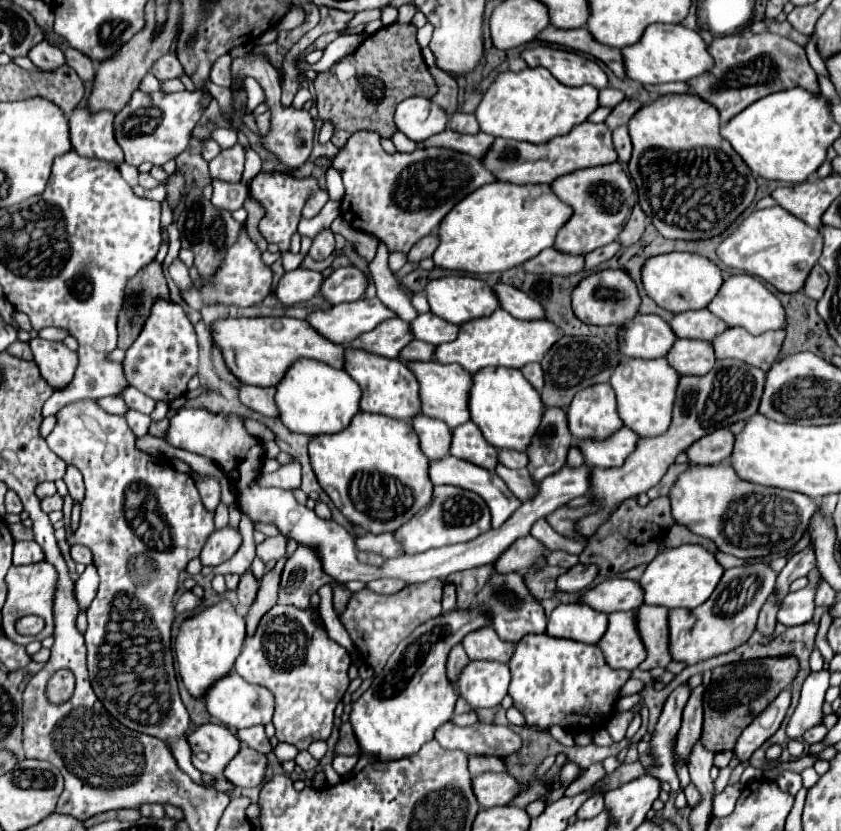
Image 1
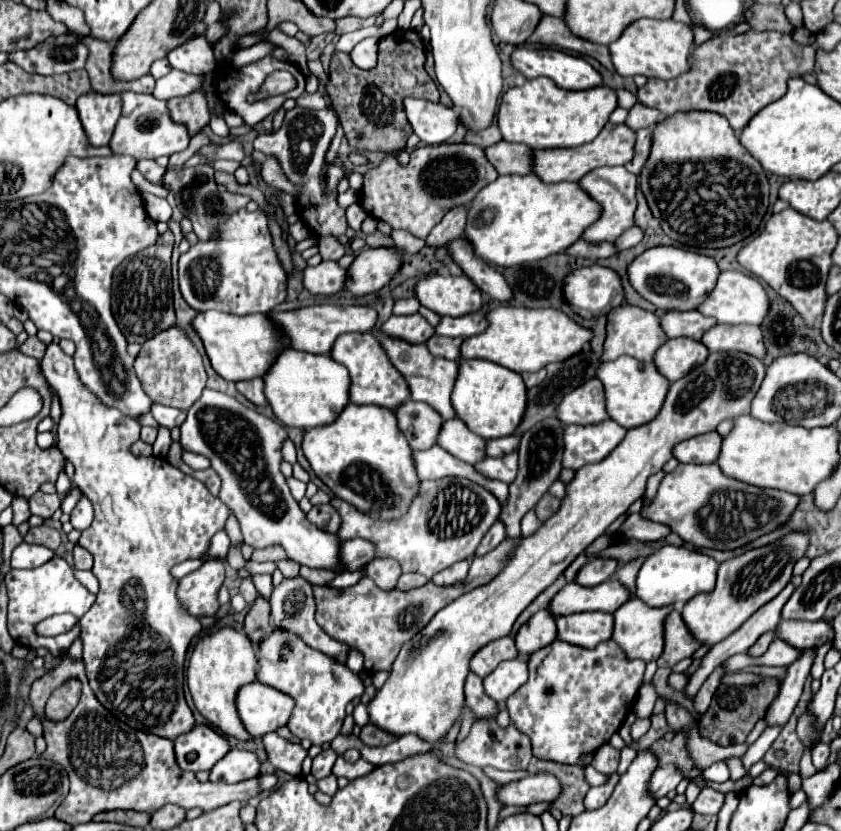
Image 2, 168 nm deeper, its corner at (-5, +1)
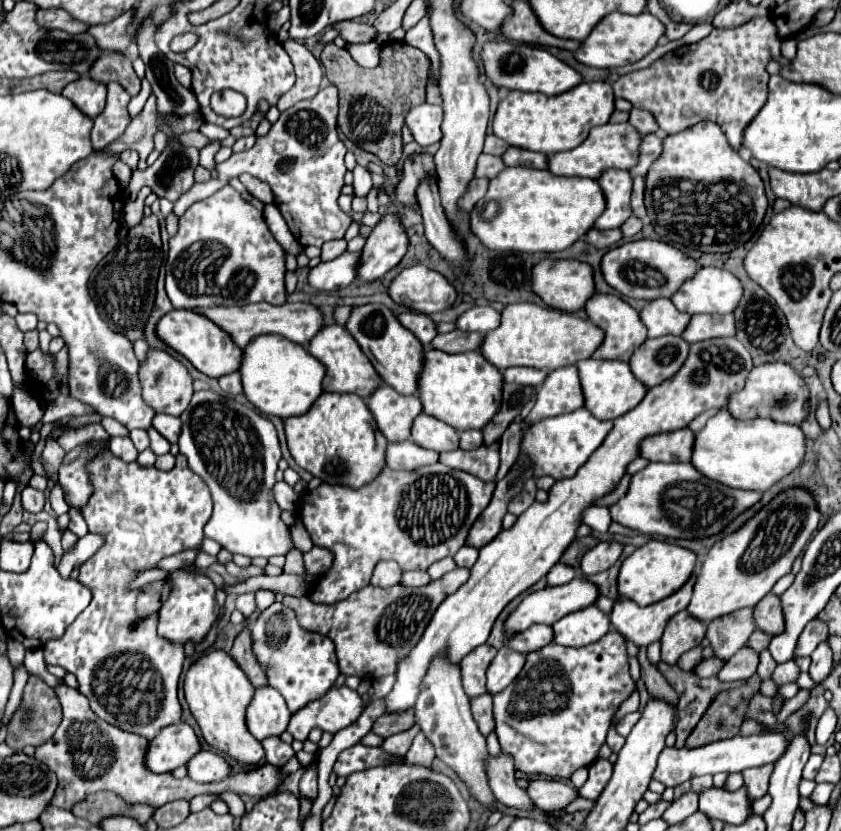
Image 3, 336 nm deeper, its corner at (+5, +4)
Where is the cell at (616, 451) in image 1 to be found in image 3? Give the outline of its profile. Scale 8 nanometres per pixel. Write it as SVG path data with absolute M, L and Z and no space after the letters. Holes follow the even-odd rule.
M576 409L572 413L550 417L540 423L534 423L522 439L522 451L532 457L534 477L550 475L554 479L572 477L580 465L588 461L588 457L602 445L604 437L610 433L612 421L600 421L588 413L588 409Z

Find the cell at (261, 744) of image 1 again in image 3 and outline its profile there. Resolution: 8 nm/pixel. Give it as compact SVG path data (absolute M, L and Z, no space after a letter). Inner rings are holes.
M278 737L264 739L262 747L266 751L266 761L274 767L282 767L288 759L294 757L294 749L288 743L282 743Z

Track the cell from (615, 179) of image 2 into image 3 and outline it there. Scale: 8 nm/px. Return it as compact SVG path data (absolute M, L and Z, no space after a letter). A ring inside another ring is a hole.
M608 169L602 173L600 179L596 179L604 199L606 199L606 209L604 213L596 219L594 227L604 231L604 229L616 229L620 227L630 215L630 191L632 191L632 177L628 171L622 169Z

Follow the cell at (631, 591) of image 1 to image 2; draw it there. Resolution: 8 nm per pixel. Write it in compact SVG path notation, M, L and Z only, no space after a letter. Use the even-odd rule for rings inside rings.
M606 580L604 584L584 588L576 582L566 584L548 604L548 612L552 618L568 616L576 612L600 610L614 612L630 598L630 592L616 580Z

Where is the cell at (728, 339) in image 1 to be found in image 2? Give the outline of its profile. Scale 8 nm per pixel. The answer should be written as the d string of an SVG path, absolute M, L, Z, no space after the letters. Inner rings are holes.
M716 324L714 328L706 330L700 340L710 352L724 352L724 350L736 350L746 352L752 356L762 358L764 356L764 344L762 344L762 330L758 326L750 324Z

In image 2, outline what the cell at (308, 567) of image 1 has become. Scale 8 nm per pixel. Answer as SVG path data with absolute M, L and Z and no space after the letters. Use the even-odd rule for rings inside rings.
M292 578L292 580L284 580L280 586L274 588L274 594L270 598L270 618L272 618L272 626L278 630L286 630L286 632L294 632L306 646L320 650L322 654L334 658L338 664L346 664L348 658L348 644L342 644L340 640L330 638L314 620L314 594L312 594L312 584L306 582L304 578Z

